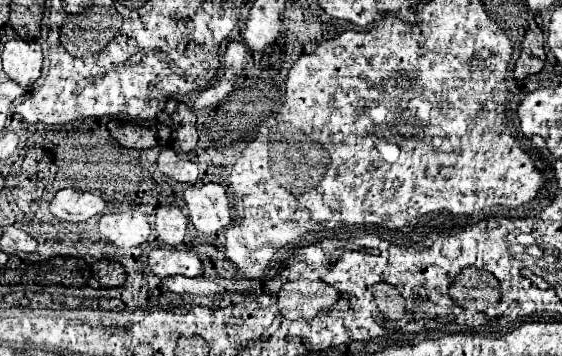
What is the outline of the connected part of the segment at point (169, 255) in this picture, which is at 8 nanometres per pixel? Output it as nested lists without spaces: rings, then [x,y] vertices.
[[[160,248],[152,250],[150,256],[150,270],[160,276],[198,276],[202,272],[202,260],[196,250],[172,250],[172,248]]]

